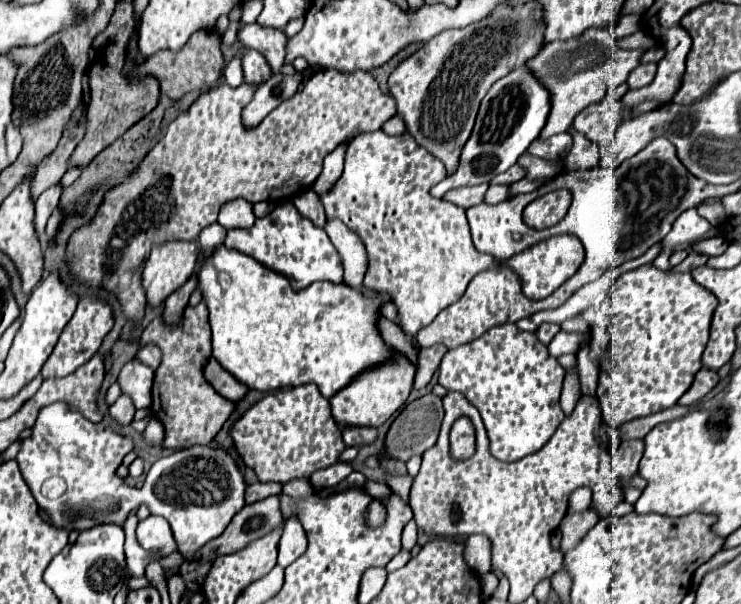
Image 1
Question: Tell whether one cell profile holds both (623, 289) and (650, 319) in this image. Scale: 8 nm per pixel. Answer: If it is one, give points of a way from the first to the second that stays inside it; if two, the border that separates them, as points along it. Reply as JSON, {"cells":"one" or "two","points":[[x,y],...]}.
{"cells":"one","points":[[655,300]]}

